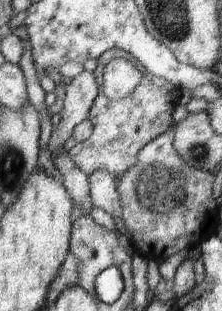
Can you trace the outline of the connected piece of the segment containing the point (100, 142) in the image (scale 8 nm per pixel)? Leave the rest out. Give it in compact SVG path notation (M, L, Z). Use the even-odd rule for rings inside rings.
M112 48L98 58L99 64L93 71L99 87L98 97L90 108L88 119L92 123L92 134L84 142L78 142L68 153L74 165L87 176L93 171L109 171L117 178L126 173L137 162L138 152L159 135L166 133L174 125L172 112L179 102L181 88L173 86L164 78L152 75L136 58L131 58L124 50ZM115 59L129 61L140 73L140 85L128 96L111 100L103 92L103 69Z

